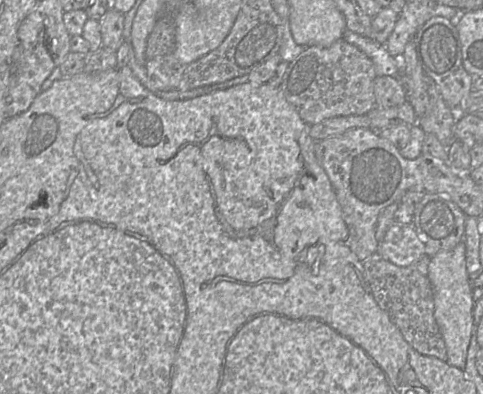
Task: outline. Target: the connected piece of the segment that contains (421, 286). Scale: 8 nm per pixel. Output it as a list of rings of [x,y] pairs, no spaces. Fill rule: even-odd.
[[[376,253],[362,262],[365,280],[377,304],[398,327],[406,342],[421,355],[433,356],[446,362],[445,342],[434,317],[433,290],[428,278],[430,259],[424,254],[413,264],[400,267]]]

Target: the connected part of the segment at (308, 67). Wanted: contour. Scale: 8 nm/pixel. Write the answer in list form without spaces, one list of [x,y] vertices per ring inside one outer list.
[[[340,39],[328,47],[305,48],[289,64],[280,90],[302,121],[313,125],[333,117],[366,115],[377,107],[375,78],[372,60],[356,46]]]

